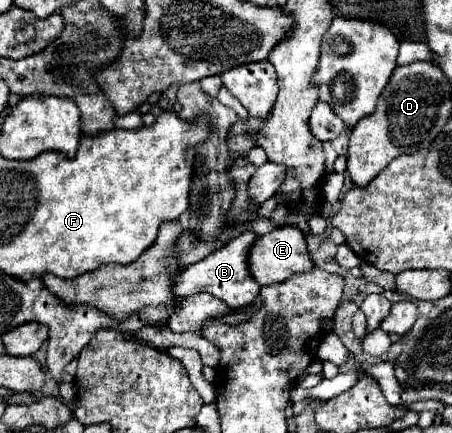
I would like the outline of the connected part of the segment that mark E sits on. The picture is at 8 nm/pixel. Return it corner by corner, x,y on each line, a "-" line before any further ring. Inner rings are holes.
281,226
281,228
271,230
269,234
257,236
257,244
253,244
253,248
249,250
249,270
251,270
253,280
257,280
259,286
283,282
283,280
291,278
293,274
309,272
311,268
313,268
313,262
307,252
305,236
295,226

